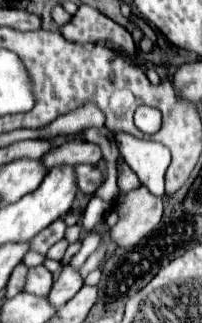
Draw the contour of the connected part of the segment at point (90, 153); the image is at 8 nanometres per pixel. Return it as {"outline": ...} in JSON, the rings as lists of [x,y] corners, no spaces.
{"outline":[[[67,143],[67,147],[61,147],[59,151],[51,151],[51,155],[43,157],[47,159],[47,165],[59,165],[59,163],[71,163],[71,165],[79,165],[79,163],[91,163],[97,165],[103,159],[101,149],[95,143]]]}

